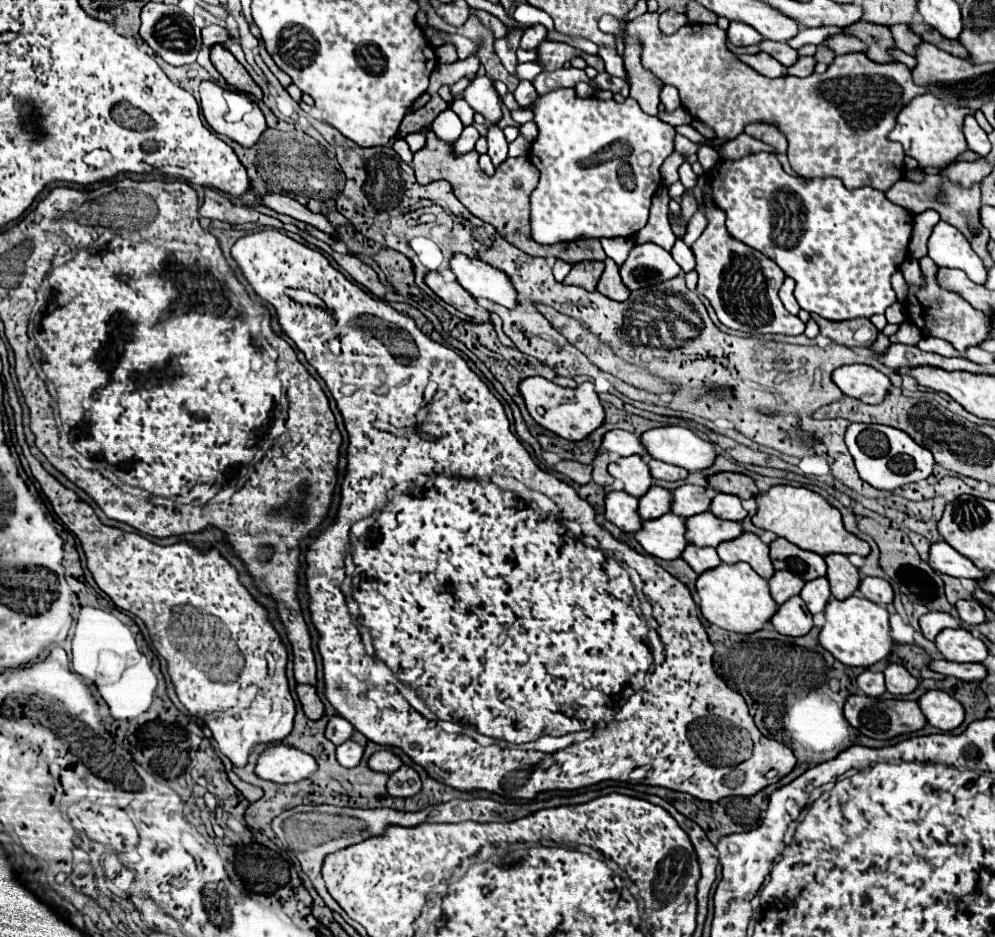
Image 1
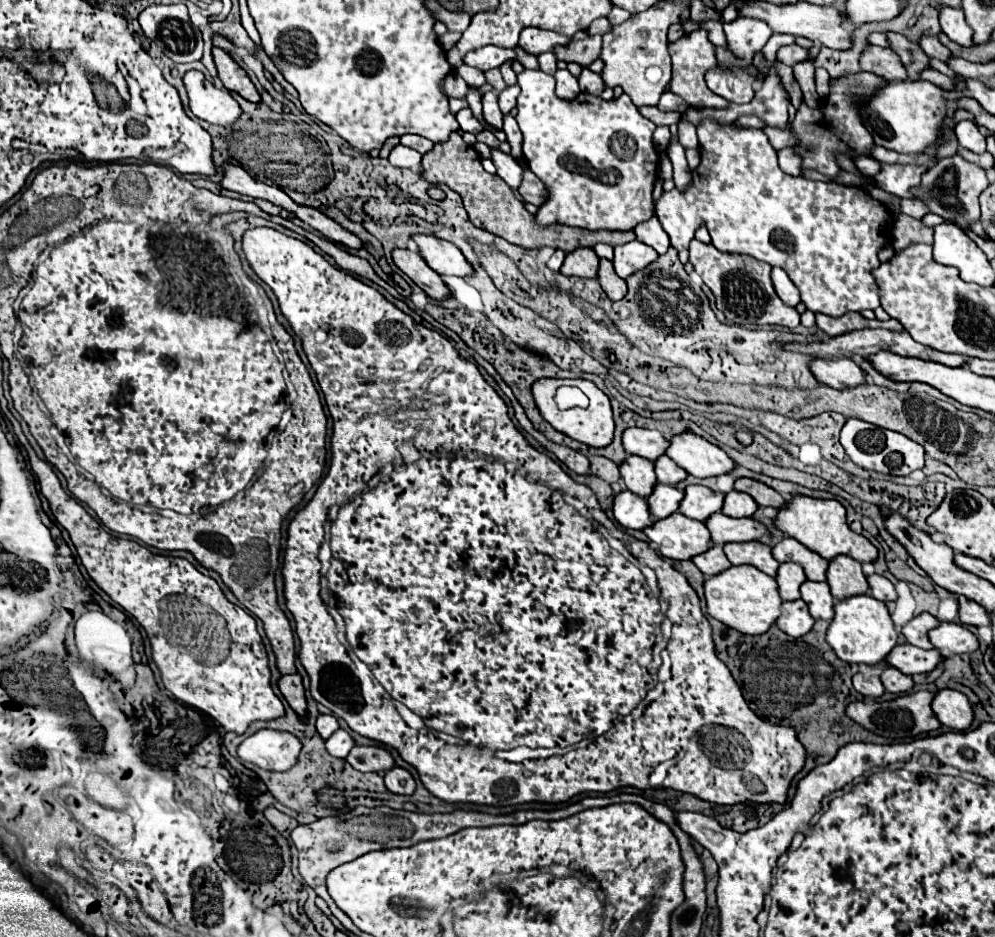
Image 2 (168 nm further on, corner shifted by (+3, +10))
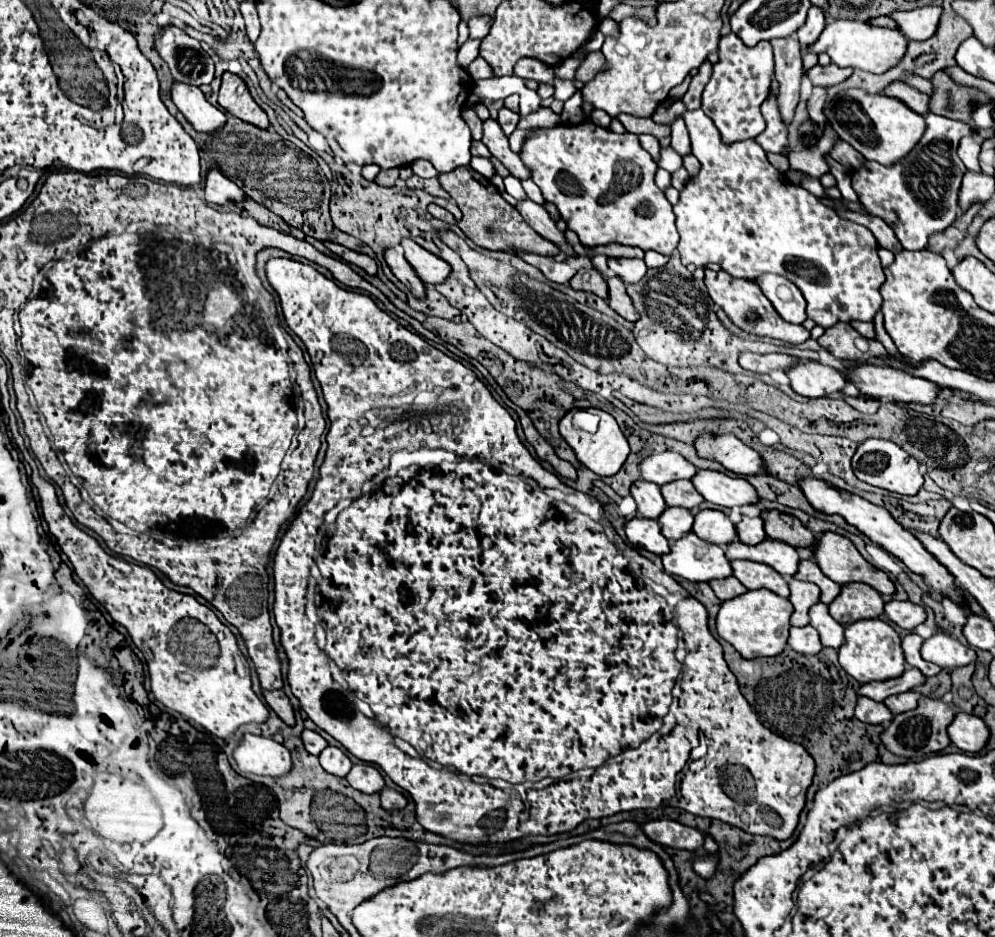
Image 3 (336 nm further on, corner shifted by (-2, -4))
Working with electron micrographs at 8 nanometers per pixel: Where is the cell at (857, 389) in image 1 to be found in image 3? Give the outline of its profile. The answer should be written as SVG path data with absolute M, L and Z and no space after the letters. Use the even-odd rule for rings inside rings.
M797 362L795 366L787 368L785 374L791 380L791 388L807 398L819 398L841 392L847 384L841 372L823 366L821 362Z

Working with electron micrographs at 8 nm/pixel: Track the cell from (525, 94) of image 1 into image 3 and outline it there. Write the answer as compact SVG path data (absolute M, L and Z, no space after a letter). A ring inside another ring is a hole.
M501 108L501 110L499 110L499 116L497 116L497 122L499 122L501 130L505 132L505 136L511 136L511 132L517 128L519 114L511 112L509 108Z

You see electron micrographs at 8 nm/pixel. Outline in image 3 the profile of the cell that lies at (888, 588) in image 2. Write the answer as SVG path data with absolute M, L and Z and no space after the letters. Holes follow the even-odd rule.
M889 600L885 604L885 614L889 616L891 622L895 622L897 626L905 628L905 630L915 630L919 624L925 622L927 614L923 606L917 606L913 602L899 602L899 600Z

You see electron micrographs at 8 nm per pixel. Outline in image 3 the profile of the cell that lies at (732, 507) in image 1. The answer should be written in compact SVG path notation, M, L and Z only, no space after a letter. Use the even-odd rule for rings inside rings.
M743 516L743 520L737 524L737 534L743 544L751 544L751 546L755 546L767 538L765 528L763 528L763 520L749 518L749 516Z

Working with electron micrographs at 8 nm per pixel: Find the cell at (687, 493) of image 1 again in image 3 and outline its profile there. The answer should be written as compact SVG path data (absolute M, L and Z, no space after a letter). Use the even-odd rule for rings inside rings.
M703 510L703 512L699 512L695 516L693 532L699 538L703 538L711 544L717 544L717 546L727 546L727 544L735 542L735 538L737 538L735 524L721 510Z

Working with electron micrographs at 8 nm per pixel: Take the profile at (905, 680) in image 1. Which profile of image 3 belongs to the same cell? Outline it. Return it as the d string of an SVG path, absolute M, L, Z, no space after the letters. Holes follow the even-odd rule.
M909 690L909 692L903 692L903 694L899 694L899 696L891 696L891 698L887 698L887 702L883 702L893 714L903 714L903 712L909 712L909 710L913 710L915 706L917 706L917 700L919 700L919 692L913 692L913 690Z

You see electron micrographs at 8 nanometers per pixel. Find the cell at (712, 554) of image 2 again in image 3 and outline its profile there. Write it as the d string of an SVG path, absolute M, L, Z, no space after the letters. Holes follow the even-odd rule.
M731 576L731 578L725 578L725 580L715 580L715 582L709 582L709 586L713 588L713 592L715 592L715 596L719 598L719 600L731 600L731 598L737 598L739 594L743 594L745 592L745 586L735 578L735 576Z

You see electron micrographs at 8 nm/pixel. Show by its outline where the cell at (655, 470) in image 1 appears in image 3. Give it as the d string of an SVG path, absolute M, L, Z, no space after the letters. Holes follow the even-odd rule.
M679 480L679 482L671 482L667 486L661 486L661 494L663 494L667 506L683 506L687 510L693 510L705 502L703 496L695 490L691 480Z

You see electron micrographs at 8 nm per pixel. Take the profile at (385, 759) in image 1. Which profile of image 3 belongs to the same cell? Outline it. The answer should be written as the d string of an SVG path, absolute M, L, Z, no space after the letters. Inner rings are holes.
M355 764L345 778L355 790L359 790L363 794L375 794L381 788L385 788L381 772L369 764Z

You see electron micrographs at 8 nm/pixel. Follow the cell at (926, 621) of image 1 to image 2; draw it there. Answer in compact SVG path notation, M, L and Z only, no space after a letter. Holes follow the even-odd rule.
M922 612L918 616L914 616L904 628L902 628L902 634L906 636L908 644L912 646L918 646L918 648L924 648L924 650L930 650L932 644L928 640L928 630L936 628L940 624L940 620L936 616L932 616L930 612Z

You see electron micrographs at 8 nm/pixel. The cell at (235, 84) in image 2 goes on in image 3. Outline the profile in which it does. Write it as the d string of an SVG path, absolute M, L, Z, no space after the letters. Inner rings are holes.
M231 72L223 74L223 82L221 82L221 88L219 88L217 102L223 110L233 114L235 118L239 118L247 124L253 124L257 128L269 128L267 114L251 98L245 82L239 76L231 74Z

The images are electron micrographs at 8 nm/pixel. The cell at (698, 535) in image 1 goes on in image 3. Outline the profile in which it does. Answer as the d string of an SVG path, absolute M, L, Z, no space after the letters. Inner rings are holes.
M767 538L767 542L761 542L759 546L743 546L743 542L735 540L731 546L725 548L725 554L729 560L753 560L767 566L773 566L781 576L793 576L799 566L799 554L793 546L775 542Z

